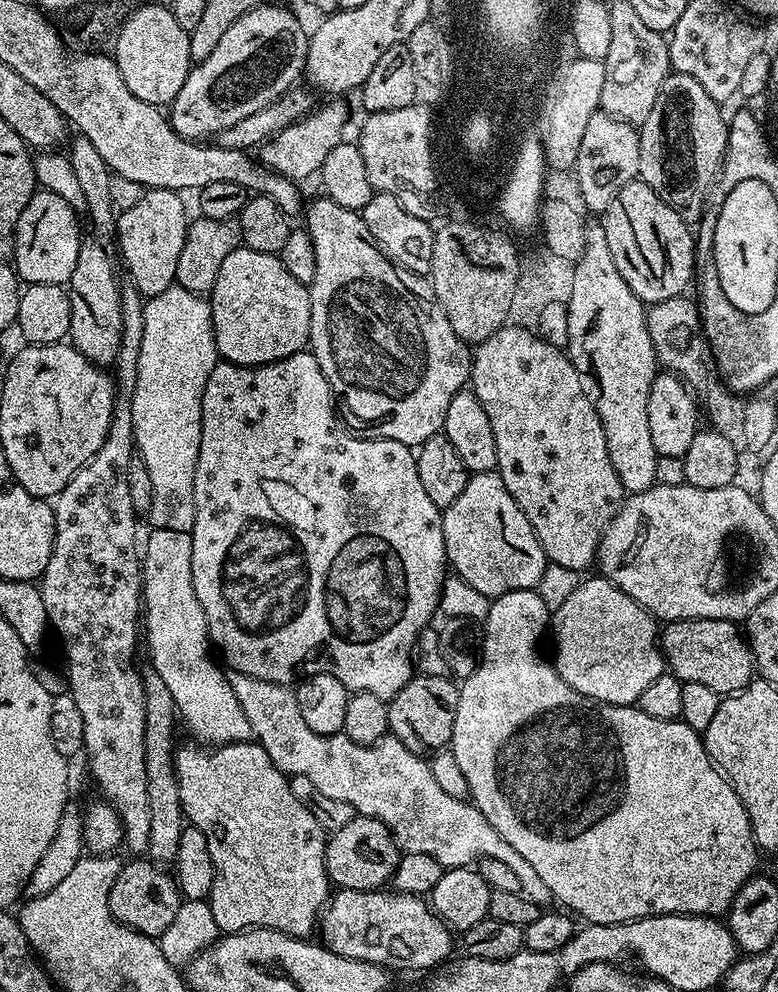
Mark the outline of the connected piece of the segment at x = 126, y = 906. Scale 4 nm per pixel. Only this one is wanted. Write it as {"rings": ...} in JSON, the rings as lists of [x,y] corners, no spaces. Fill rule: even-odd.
{"rings":[[[132,858],[129,864],[127,861],[118,878],[114,878],[108,895],[108,909],[119,924],[153,938],[159,938],[166,926],[174,922],[174,914],[178,914],[181,903],[180,886],[173,873],[147,858]]]}

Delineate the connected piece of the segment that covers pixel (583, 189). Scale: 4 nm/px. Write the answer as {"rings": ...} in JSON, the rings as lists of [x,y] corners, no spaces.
{"rings":[[[597,110],[590,122],[586,122],[586,134],[582,134],[582,146],[578,146],[574,175],[580,187],[580,196],[584,199],[583,207],[603,214],[610,202],[614,202],[618,190],[640,175],[640,134],[637,125]]]}

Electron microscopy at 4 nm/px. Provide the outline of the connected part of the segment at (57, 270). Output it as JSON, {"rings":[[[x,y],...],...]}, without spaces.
{"rings":[[[38,190],[30,198],[30,202],[26,202],[26,210],[22,210],[22,218],[18,218],[14,253],[16,274],[25,285],[67,285],[68,279],[74,274],[82,243],[79,223],[81,221],[66,198],[53,192]]]}

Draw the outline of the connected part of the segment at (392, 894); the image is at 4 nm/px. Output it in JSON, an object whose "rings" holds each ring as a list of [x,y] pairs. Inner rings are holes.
{"rings":[[[342,888],[333,891],[322,909],[318,936],[324,947],[334,954],[371,964],[383,964],[389,970],[432,970],[443,965],[453,955],[453,929],[432,910],[431,903],[427,899],[395,890],[359,892]]]}

